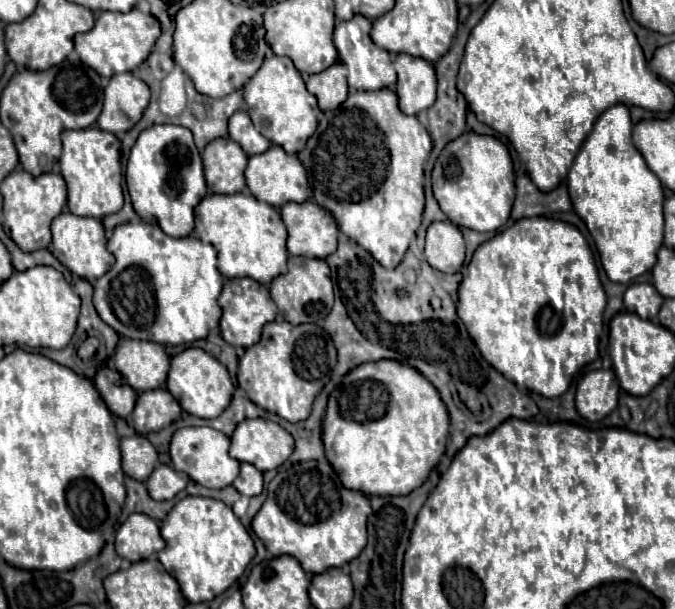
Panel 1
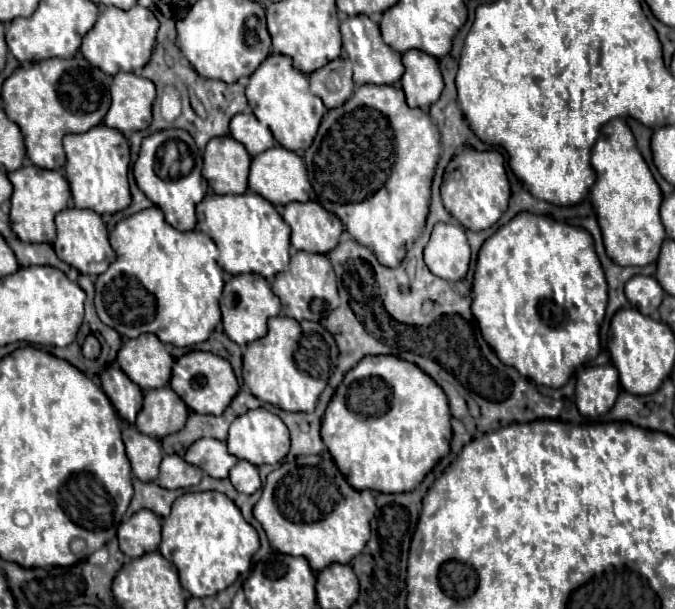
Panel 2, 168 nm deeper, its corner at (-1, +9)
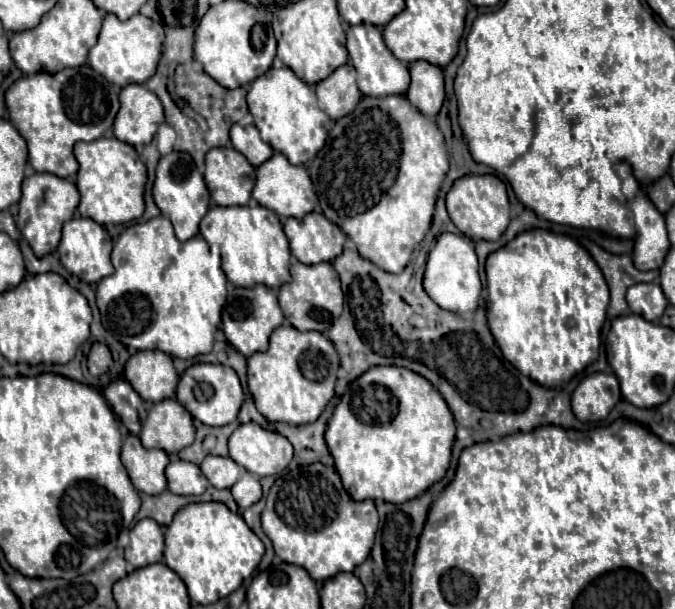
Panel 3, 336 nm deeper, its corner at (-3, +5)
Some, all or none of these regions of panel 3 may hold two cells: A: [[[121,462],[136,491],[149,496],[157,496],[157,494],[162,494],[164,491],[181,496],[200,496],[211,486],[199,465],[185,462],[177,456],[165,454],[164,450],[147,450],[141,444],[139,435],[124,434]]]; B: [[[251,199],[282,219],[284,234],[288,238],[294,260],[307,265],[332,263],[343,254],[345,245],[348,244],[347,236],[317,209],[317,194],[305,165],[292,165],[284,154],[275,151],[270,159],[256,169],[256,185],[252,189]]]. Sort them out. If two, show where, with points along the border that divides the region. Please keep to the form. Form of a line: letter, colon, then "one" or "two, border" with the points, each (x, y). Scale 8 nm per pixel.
A: two, border (172, 456), (165, 469), (167, 490)
B: two, border (317, 209), (301, 217), (288, 217), (282, 220)

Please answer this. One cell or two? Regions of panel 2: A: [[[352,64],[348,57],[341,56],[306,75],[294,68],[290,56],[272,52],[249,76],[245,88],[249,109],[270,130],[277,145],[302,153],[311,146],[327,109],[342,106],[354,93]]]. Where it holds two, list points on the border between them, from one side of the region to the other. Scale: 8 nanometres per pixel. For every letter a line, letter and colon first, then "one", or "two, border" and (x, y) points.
A: two, border (308, 75), (310, 90), (321, 100), (326, 109)

